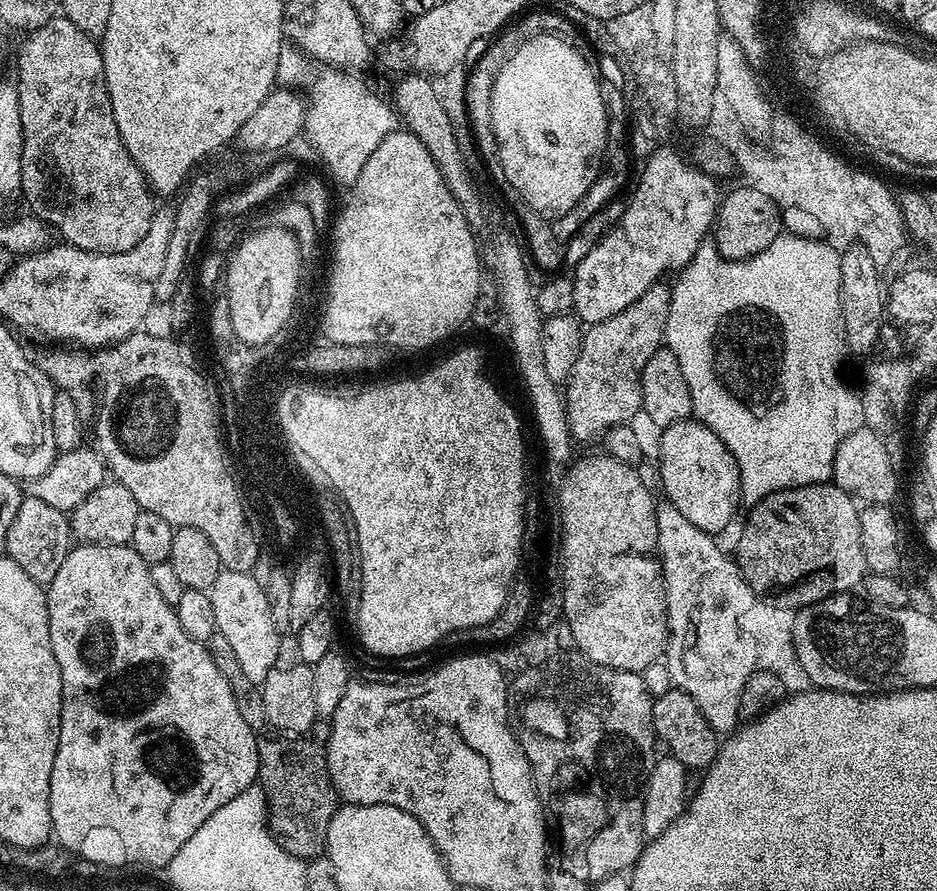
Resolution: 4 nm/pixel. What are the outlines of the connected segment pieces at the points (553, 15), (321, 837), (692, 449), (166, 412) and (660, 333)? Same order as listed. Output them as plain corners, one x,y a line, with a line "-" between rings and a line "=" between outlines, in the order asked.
532,12
521,15
511,26
505,27
491,41
492,45
481,54
476,60
476,65
472,68
472,73
464,80
464,112
468,115
470,123
476,127
476,144
480,148
493,147
494,141
490,131
492,126
492,115
490,114
490,94
494,82
498,78
498,74
502,70
504,61
512,55
513,51
520,47
524,41
531,38
531,36
553,36
562,42
566,42
571,48
583,49
586,41
580,29
573,26
567,18
567,15
556,12
=
276,738
280,740
259,741
260,774
258,787
264,791
268,800
268,829
272,836
291,856
305,862
321,855
325,851
326,830
330,826
330,818
336,813
338,797
330,782
328,767
324,761
321,745
308,744
304,738
=
689,418
678,422
674,426
663,429
660,435
660,484
664,487
667,503
674,505
682,515
690,518
694,526
698,526
703,532
717,534
732,520
736,507
741,507
740,495
740,471
734,462
734,454
726,450
726,442
714,434
699,420
=
139,336
131,343
123,340
110,344
99,354
72,346
53,349
52,356
44,360
44,368
42,364
43,375
49,381
52,379
76,405
87,439
88,436
92,439
91,447
99,454
111,479
134,494
140,509
166,518
173,529
202,530
202,534
210,538
214,550
218,550
220,565
225,571
252,572
262,555
261,541
244,524
236,492
221,463
213,408
206,402
204,382
192,368
189,353
164,339
149,339
148,336
=
657,282
626,310
591,325
583,333
580,353
574,370
566,381
567,420
573,441
577,445
592,444
607,436
619,424
629,423
640,407
640,379
650,354
665,343
664,331
670,314
672,289

